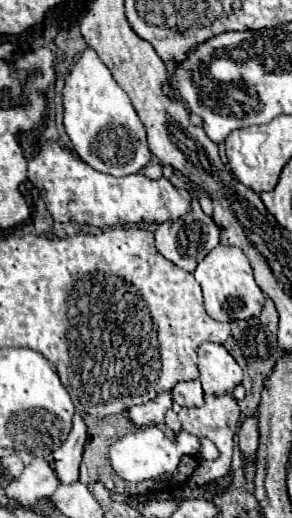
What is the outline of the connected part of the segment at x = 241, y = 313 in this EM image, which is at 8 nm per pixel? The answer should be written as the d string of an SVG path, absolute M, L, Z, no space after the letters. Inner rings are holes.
M219 244L213 248L195 268L193 272L195 280L203 288L205 298L205 310L211 318L219 322L231 322L231 320L249 320L263 312L267 296L253 280L253 268L249 258L243 254L241 248L235 246L223 246Z

